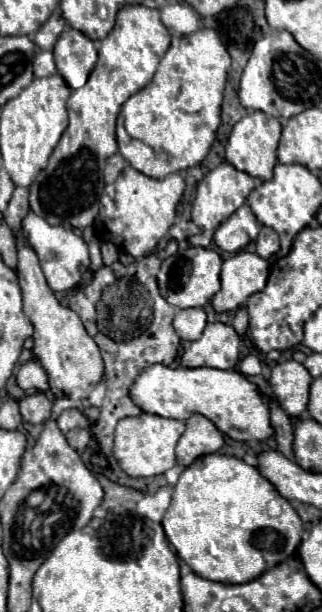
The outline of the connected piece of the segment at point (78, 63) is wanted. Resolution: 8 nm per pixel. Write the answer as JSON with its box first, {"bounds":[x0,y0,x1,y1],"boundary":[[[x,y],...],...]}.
{"bounds":[54,28,98,90],"boundary":[[[66,28],[60,34],[60,42],[56,42],[54,46],[54,60],[58,74],[72,90],[76,90],[86,84],[98,60],[98,48],[80,30]]]}

